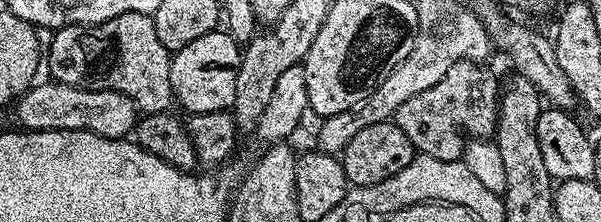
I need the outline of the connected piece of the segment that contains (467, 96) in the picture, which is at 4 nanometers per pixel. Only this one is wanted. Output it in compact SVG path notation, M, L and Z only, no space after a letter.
M467 61L452 65L432 89L416 93L416 97L404 101L394 114L393 122L412 141L419 155L436 157L440 161L461 159L468 137L470 139L488 139L495 134L498 126L499 80L494 80L492 72L478 61Z

